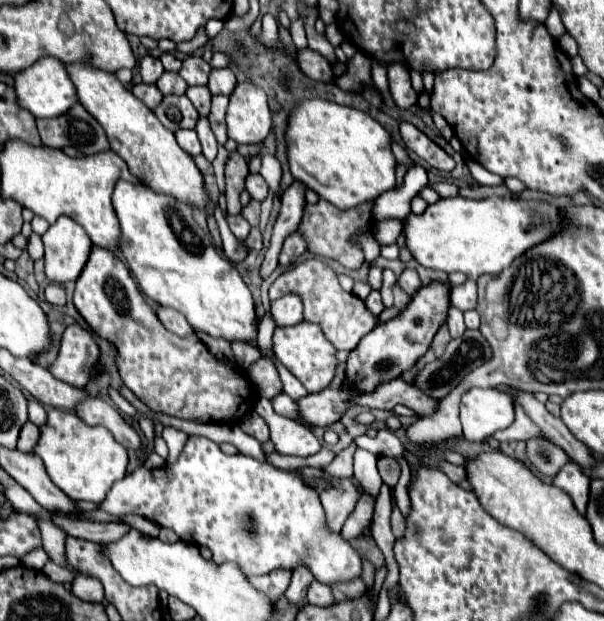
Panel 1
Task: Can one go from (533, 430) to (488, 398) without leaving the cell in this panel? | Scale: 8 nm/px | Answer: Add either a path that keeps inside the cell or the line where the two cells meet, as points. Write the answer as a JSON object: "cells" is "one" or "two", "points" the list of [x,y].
{"cells":"two","points":[[494,436],[494,434],[497,431],[505,430],[507,429],[507,427],[510,427],[513,424],[515,416],[514,402]]}

